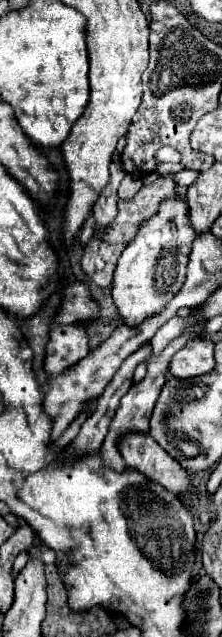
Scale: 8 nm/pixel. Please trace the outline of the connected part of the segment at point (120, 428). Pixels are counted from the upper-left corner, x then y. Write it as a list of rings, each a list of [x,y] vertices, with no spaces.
[[[197,322],[197,324],[193,324],[191,328],[187,328],[179,338],[175,338],[163,352],[161,352],[161,356],[159,358],[155,358],[155,356],[151,356],[147,362],[149,362],[149,370],[147,370],[147,376],[141,380],[141,382],[137,382],[137,384],[133,384],[131,388],[129,388],[129,392],[121,398],[121,402],[119,402],[119,408],[117,408],[117,412],[115,412],[115,416],[113,416],[113,420],[111,420],[111,424],[109,424],[109,432],[107,432],[107,436],[105,436],[105,440],[103,440],[103,446],[101,446],[101,450],[99,450],[99,456],[101,456],[101,462],[103,464],[107,464],[107,468],[115,468],[117,472],[123,472],[127,466],[125,466],[125,462],[123,462],[123,456],[121,456],[121,452],[119,452],[119,448],[117,448],[117,444],[119,444],[119,438],[121,436],[125,436],[127,432],[149,432],[149,418],[151,418],[151,410],[153,410],[153,406],[155,406],[155,400],[157,400],[157,396],[159,396],[159,392],[161,392],[161,386],[165,384],[165,376],[167,376],[167,370],[169,370],[169,360],[173,358],[173,354],[179,350],[179,348],[183,348],[189,340],[191,340],[191,336],[189,334],[193,334],[193,332],[199,332],[199,326],[201,326],[201,322]]]

